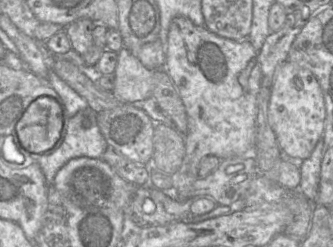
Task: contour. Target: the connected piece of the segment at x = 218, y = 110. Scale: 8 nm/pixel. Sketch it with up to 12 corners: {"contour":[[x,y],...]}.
{"contour":[[186,17],[163,70],[188,118],[171,193],[254,158],[258,52]]}

